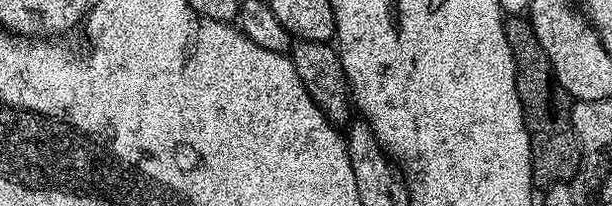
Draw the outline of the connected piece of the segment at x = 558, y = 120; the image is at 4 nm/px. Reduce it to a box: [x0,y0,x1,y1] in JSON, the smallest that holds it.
[504,16,580,188]

